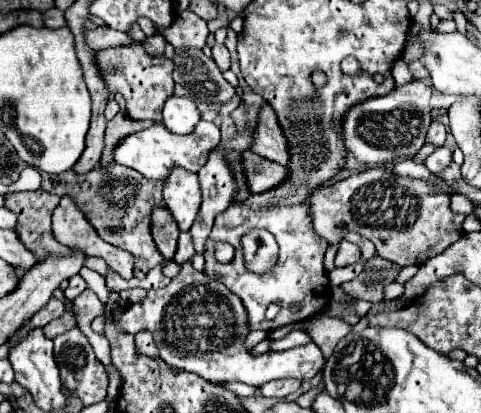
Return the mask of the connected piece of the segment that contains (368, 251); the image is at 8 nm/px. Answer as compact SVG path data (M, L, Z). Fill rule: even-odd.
M347 232L347 234L345 234L345 240L357 244L357 246L361 248L361 262L367 262L369 258L373 258L373 256L377 254L377 252L375 252L375 246L373 246L367 238L363 238L363 236L359 236L359 234Z

